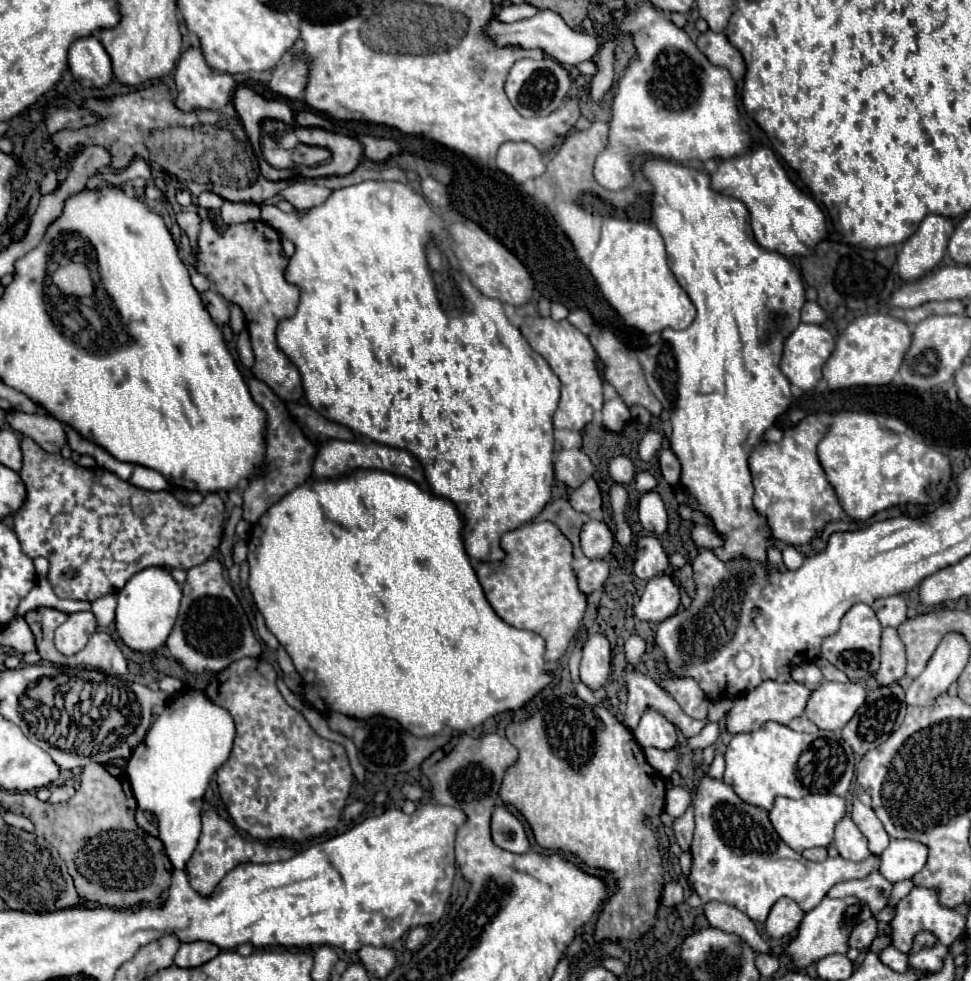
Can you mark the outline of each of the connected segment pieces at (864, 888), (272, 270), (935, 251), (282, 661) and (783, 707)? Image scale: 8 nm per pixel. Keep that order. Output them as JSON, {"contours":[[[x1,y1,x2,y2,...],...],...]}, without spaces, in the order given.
{"contours":[[[874,871,864,879,844,881,844,883,834,885,828,891,828,895,830,897,858,897,858,899,866,901,872,915,876,915,888,905,890,891,892,891,892,883,886,881,878,871]],[[200,219,194,259,198,273,202,273,226,301,236,303,244,311,256,355,256,365,252,367,254,377,264,381,284,401,302,401,304,389,300,373,276,345,276,327,282,319,294,315,300,295,300,289,286,281,288,257,282,251,280,233,264,221,228,225,226,229,214,225,212,229,210,219]],[[928,215,918,231,904,241,898,253,898,275,902,281,914,281,930,273,944,257,948,239,954,231,950,219]],[[278,647,278,649,276,649,276,655,278,655,278,665,280,665,280,669,282,669,284,673,288,673,288,675,294,673,294,665,292,665,288,653,284,651,284,647]],[[766,681,762,685,758,685,754,691,748,691,746,695,738,697,734,701,734,707,728,713,728,721,726,721,726,731,736,735,736,733,746,733,746,731,756,731,762,723,768,721,776,721,780,725,788,725,794,717,804,715,806,703,812,695,812,687,806,687,804,683,796,683,796,681,788,681,788,683,776,683,776,681]]]}

